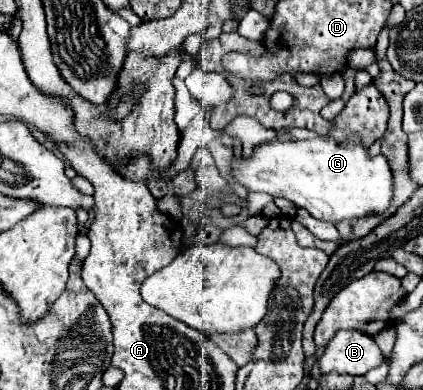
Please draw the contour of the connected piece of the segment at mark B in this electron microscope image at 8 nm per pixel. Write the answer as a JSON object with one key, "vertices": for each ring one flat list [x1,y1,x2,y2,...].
{"vertices":[[340,330,320,358,320,372,336,370,338,374,366,374,384,362,384,354,374,336,360,330]]}

